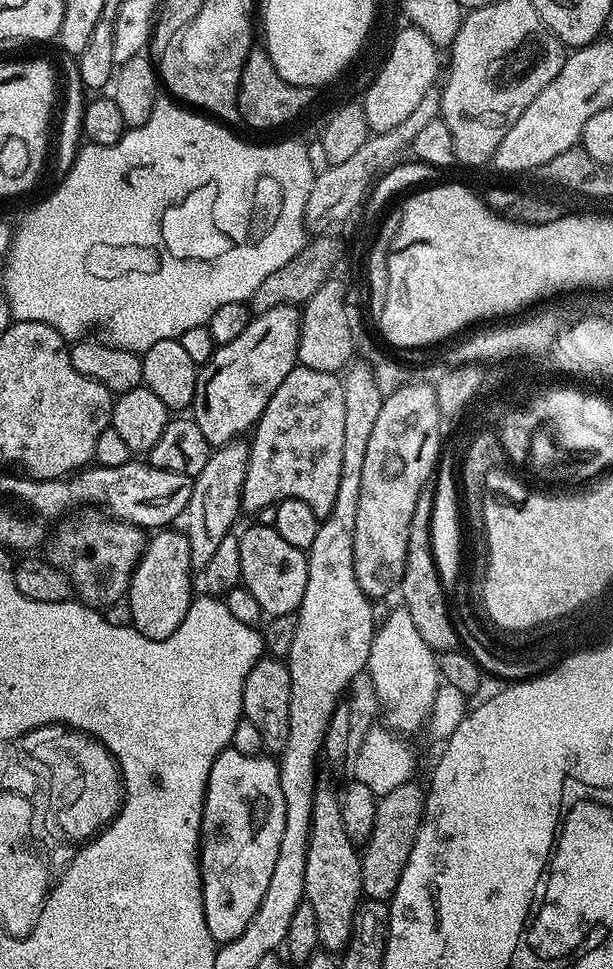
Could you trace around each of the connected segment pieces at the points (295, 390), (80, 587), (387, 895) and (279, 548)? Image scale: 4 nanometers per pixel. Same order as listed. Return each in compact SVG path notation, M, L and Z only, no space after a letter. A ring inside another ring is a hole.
M297 366L286 374L282 386L274 390L266 410L262 410L256 427L251 433L246 462L246 480L242 482L240 506L245 513L255 514L266 504L264 498L264 464L268 464L268 492L273 501L301 500L314 510L317 520L322 521L334 510L338 498L338 482L342 482L342 445L346 423L346 398L342 398L344 381L335 372L310 370Z
M104 514L71 516L59 525L61 528L57 530L56 537L49 542L47 559L68 579L79 603L97 610L121 603L132 581L132 572L144 553L145 533L134 524Z
M409 782L377 799L374 830L370 830L370 838L363 845L360 857L362 893L367 899L391 901L424 817L425 795L425 789L421 785L419 788L416 782Z
M257 523L251 525L240 537L240 578L243 587L254 594L261 613L268 616L291 617L302 602L302 594L306 594L306 574L308 573L308 557L305 549L290 546L275 527L267 528Z

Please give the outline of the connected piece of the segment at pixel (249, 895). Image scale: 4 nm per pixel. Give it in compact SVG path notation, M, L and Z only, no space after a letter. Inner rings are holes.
M231 746L219 752L214 766L210 766L210 774L204 787L204 809L200 820L206 820L206 824L200 824L206 826L206 830L200 830L206 832L206 854L210 854L212 848L216 854L220 852L220 862L208 862L208 866L200 864L200 890L206 926L217 945L228 944L243 934L246 926L250 926L250 918L254 918L254 910L262 906L266 885L274 875L274 861L278 859L282 830L286 830L286 798L282 798L279 763L271 755L242 754Z

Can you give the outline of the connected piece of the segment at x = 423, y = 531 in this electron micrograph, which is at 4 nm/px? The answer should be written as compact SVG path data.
M429 486L418 494L418 502L414 502L414 518L410 518L410 532L406 542L406 562L404 572L400 575L398 592L403 608L414 618L414 627L422 634L422 642L430 646L433 652L450 652L457 647L458 637L453 623L453 613L448 612L446 589L440 580L439 568L431 548L431 510L434 506L435 490Z

